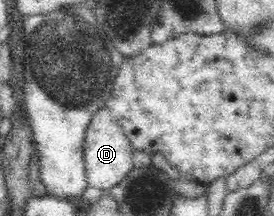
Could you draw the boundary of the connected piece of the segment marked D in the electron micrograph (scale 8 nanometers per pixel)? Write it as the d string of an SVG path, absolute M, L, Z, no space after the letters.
M106 108L99 109L84 133L84 162L86 167L86 179L88 185L105 191L116 187L134 168L132 164L132 145L125 139L121 128L111 118Z

